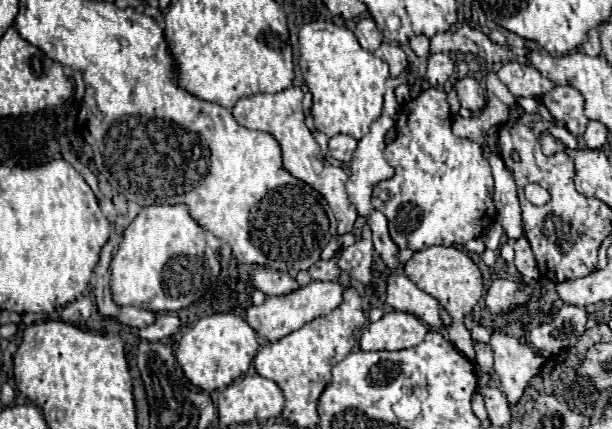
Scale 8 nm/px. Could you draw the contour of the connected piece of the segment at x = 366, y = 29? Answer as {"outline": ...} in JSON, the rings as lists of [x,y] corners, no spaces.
{"outline":[[[362,17],[354,29],[360,45],[366,49],[366,51],[376,51],[382,43],[382,33],[378,31],[376,23],[372,21],[372,17]]]}

